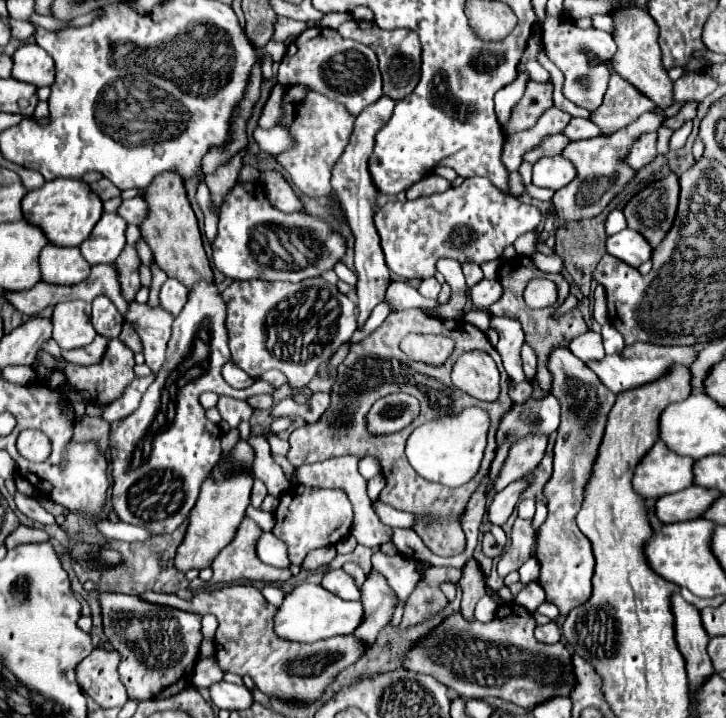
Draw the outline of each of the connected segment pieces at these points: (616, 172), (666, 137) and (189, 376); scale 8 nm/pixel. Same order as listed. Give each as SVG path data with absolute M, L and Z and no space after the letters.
M644 113L638 117L638 121L630 123L626 129L620 129L612 135L606 135L606 137L594 137L594 139L584 139L584 141L572 141L566 149L564 149L564 157L570 159L576 169L578 169L578 175L574 179L574 187L564 187L560 189L558 193L554 193L552 197L552 203L558 211L558 217L568 223L568 221L580 221L580 219L590 219L590 217L596 217L600 215L608 203L624 191L624 187L634 179L636 171L626 165L626 157L630 153L630 145L634 145L634 141L642 135L642 133L648 133L648 131L656 131L660 127L664 119L660 115L654 115L654 113Z
M660 127L658 129L658 153L660 155L668 155L671 135L671 129L666 129L666 127Z
M200 281L194 285L194 289L188 295L188 303L184 305L180 317L172 323L172 337L168 341L166 349L166 361L156 377L156 381L148 387L148 391L142 397L142 403L136 413L112 423L110 433L110 453L112 453L112 505L116 515L130 525L144 527L156 535L160 533L172 533L180 527L180 523L188 517L190 509L194 507L200 485L212 471L212 467L218 463L222 455L220 447L220 429L207 429L208 422L204 415L204 407L200 405L198 397L204 391L214 391L218 395L228 395L234 399L247 400L256 394L271 394L277 390L271 384L257 380L247 389L234 389L226 385L222 379L222 365L224 357L230 357L228 349L228 331L226 331L226 305L216 289L216 285L210 285L206 281Z

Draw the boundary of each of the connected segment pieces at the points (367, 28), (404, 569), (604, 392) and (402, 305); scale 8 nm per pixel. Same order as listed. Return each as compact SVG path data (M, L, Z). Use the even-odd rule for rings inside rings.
M350 19L344 25L340 25L338 33L342 37L346 37L346 39L354 39L358 43L366 43L368 47L372 47L376 51L378 61L380 61L382 79L384 79L384 95L400 101L402 97L406 97L408 93L414 91L414 87L420 81L420 51L422 51L418 35L414 31L408 31L408 29L384 31L374 21Z
M376 551L372 555L372 567L376 567L388 577L388 583L400 597L400 603L392 617L392 625L400 625L404 601L414 591L416 583L420 581L420 575L416 571L416 561L406 561L402 555L386 555L382 551Z
M556 349L550 355L548 369L554 377L552 393L560 399L562 405L562 423L558 427L554 445L554 473L544 487L548 519L538 533L538 583L546 591L546 601L554 603L562 615L568 615L574 607L586 603L592 595L594 555L588 537L576 525L576 513L582 507L584 487L590 479L590 469L602 443L606 417L616 401L616 395L610 393L610 389L598 381L596 373L568 349Z
M392 281L390 289L386 289L384 299L390 305L390 311L404 311L404 309L412 309L412 307L422 307L422 309L432 309L438 305L438 301L434 299L424 299L418 295L418 291L406 283L406 281Z

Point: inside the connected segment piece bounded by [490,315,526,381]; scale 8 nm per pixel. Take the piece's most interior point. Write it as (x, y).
(511, 337)

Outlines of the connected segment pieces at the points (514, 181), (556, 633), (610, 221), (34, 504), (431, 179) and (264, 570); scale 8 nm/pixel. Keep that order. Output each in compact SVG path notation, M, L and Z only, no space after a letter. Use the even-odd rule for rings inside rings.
M518 171L510 173L510 194L514 197L518 197L525 193L525 187L522 183L520 174Z
M554 621L548 625L538 625L536 627L536 639L542 643L558 643L560 641L560 629L556 627Z
M610 213L608 219L606 219L606 231L608 235L614 235L618 231L622 231L626 227L626 219L624 219L624 213Z
M16 493L14 495L14 501L16 501L16 507L32 521L38 521L42 525L54 525L54 517L34 499L34 497L28 497L24 493Z
M426 175L422 181L418 181L416 185L412 185L408 191L406 191L406 197L408 199L418 199L418 197L424 197L424 195L434 195L434 193L442 193L450 189L450 181L438 177L438 175Z
M244 517L236 531L234 541L216 555L212 563L214 575L210 583L232 583L240 579L276 583L290 579L292 573L288 569L276 569L258 559L254 547L260 535L262 529L252 519Z

